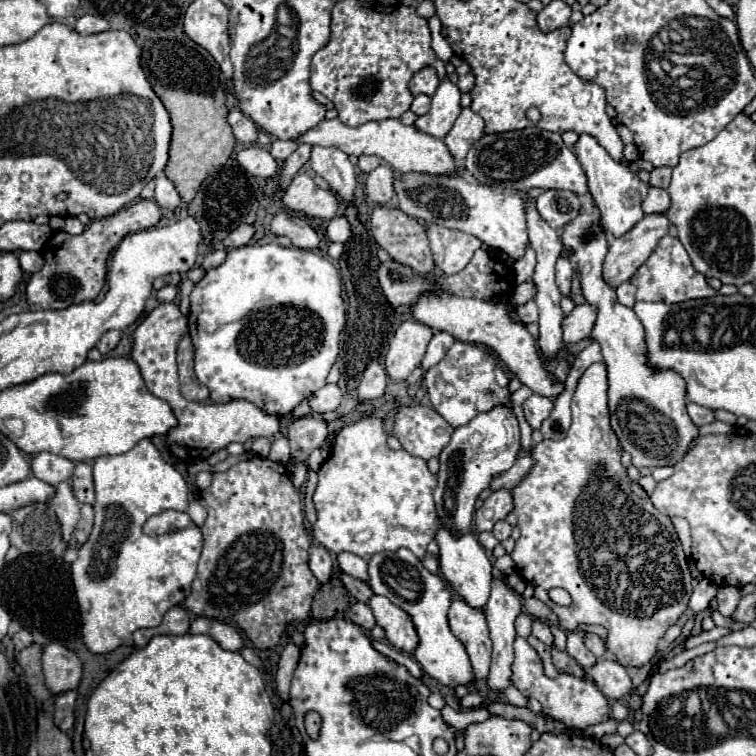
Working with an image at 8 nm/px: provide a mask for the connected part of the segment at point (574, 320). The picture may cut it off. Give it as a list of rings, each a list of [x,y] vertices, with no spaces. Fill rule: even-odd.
[[[587,303],[575,307],[573,313],[567,315],[565,321],[563,321],[565,343],[589,337],[593,325],[595,325],[595,307],[587,307]]]

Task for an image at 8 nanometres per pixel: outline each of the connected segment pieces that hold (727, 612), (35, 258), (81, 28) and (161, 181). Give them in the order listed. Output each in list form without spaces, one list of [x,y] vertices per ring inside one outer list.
[[[721,585],[719,587],[719,593],[717,593],[717,611],[725,617],[731,617],[739,605],[739,599],[741,599],[741,593],[737,587],[729,587],[729,585]]]
[[[21,251],[19,265],[25,273],[35,273],[39,271],[39,267],[43,267],[43,257],[37,251]]]
[[[83,15],[83,17],[77,21],[75,29],[77,29],[79,35],[93,35],[93,33],[107,31],[107,29],[109,29],[109,23],[107,23],[103,17],[97,17],[97,15]]]
[[[159,177],[159,179],[157,179],[155,201],[157,201],[163,209],[177,209],[177,207],[181,205],[181,197],[179,197],[175,185],[173,185],[167,177]]]

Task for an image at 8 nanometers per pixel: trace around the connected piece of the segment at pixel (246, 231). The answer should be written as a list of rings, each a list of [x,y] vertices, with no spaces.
[[[239,225],[235,231],[231,231],[225,239],[223,239],[223,245],[227,249],[237,249],[237,247],[243,247],[251,241],[253,237],[253,225]]]

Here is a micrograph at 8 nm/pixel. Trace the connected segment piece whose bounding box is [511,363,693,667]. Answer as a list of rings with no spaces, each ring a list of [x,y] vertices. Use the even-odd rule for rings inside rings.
[[[593,363],[579,379],[577,391],[573,395],[573,403],[571,403],[571,411],[573,411],[573,423],[569,433],[561,439],[561,441],[541,441],[537,445],[533,445],[531,449],[531,457],[533,457],[533,467],[531,471],[523,477],[523,481],[513,487],[511,495],[513,495],[513,505],[515,505],[515,515],[519,519],[519,529],[521,529],[521,537],[515,541],[515,549],[511,551],[511,559],[515,561],[515,567],[519,571],[519,575],[533,585],[535,593],[533,597],[537,597],[539,601],[543,601],[553,613],[557,613],[559,617],[559,625],[565,631],[577,631],[579,625],[603,625],[609,635],[607,635],[607,649],[615,655],[615,659],[623,665],[623,667],[643,667],[645,663],[651,661],[651,657],[657,653],[657,643],[663,637],[663,633],[677,623],[677,619],[681,617],[681,613],[687,609],[689,597],[691,597],[691,573],[689,573],[689,565],[687,565],[687,557],[683,553],[681,541],[673,529],[673,523],[667,515],[663,515],[661,511],[657,511],[649,499],[649,493],[633,483],[627,477],[627,469],[621,465],[621,443],[615,435],[615,431],[611,429],[609,423],[609,409],[607,409],[607,369],[603,367],[603,363]],[[553,587],[563,587],[569,595],[571,595],[571,605],[569,607],[561,607],[557,603],[553,603],[549,599],[549,589]]]

